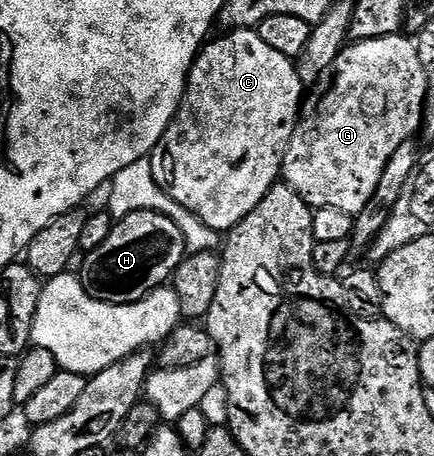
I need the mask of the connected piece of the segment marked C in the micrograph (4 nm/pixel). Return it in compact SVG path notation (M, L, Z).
M235 29L226 32L224 35L226 37L214 36L208 43L202 45L201 51L194 59L189 72L189 82L185 88L179 111L149 157L151 167L154 169L155 182L162 188L163 192L176 203L182 204L187 211L193 212L207 227L218 231L233 229L248 213L255 211L255 207L259 207L263 195L267 195L267 191L271 191L271 187L278 184L285 152L291 143L291 135L296 131L298 120L303 113L303 110L301 110L303 86L297 74L297 66L290 58L279 55L279 51L275 51L268 43L263 43L263 39L257 34L256 29Z

